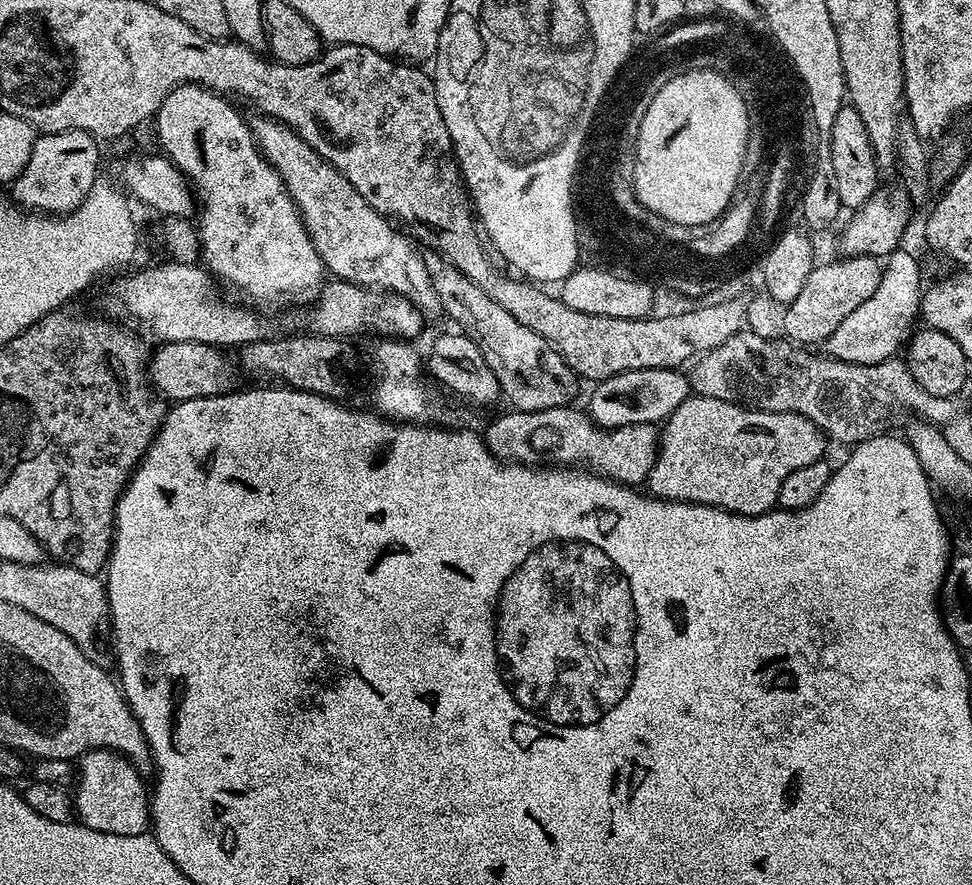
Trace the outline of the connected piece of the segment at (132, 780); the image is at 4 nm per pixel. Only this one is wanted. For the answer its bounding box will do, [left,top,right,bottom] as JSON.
[74,748,150,836]

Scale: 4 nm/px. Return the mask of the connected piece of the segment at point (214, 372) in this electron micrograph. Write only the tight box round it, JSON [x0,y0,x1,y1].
[148,342,237,402]

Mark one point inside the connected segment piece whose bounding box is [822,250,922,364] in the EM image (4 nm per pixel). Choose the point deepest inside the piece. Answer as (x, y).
(873, 333)

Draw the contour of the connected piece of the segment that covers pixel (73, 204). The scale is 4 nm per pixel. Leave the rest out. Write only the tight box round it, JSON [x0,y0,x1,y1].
[10,130,100,214]

